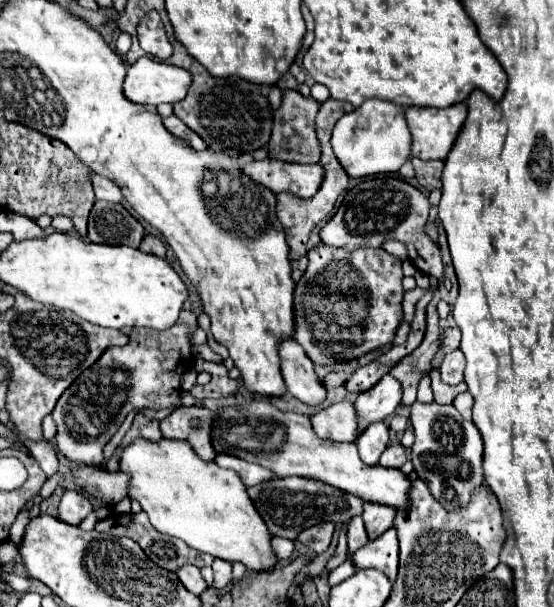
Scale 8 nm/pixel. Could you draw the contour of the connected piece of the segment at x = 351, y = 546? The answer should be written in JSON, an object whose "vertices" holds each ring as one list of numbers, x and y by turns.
{"vertices":[[352,517,348,521,348,553,356,553,360,547,364,547,368,543,368,537,366,537,366,531,364,531,364,521,362,517]]}

